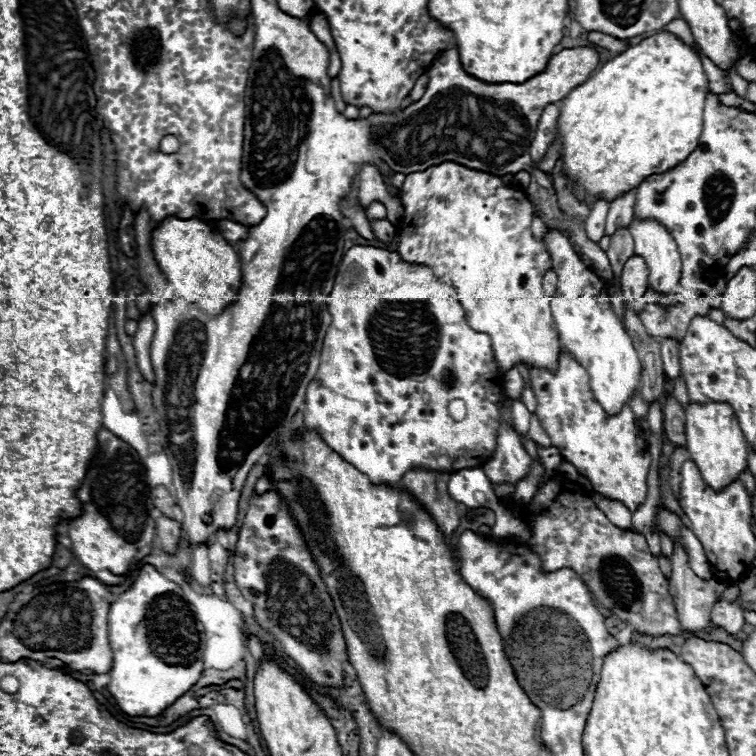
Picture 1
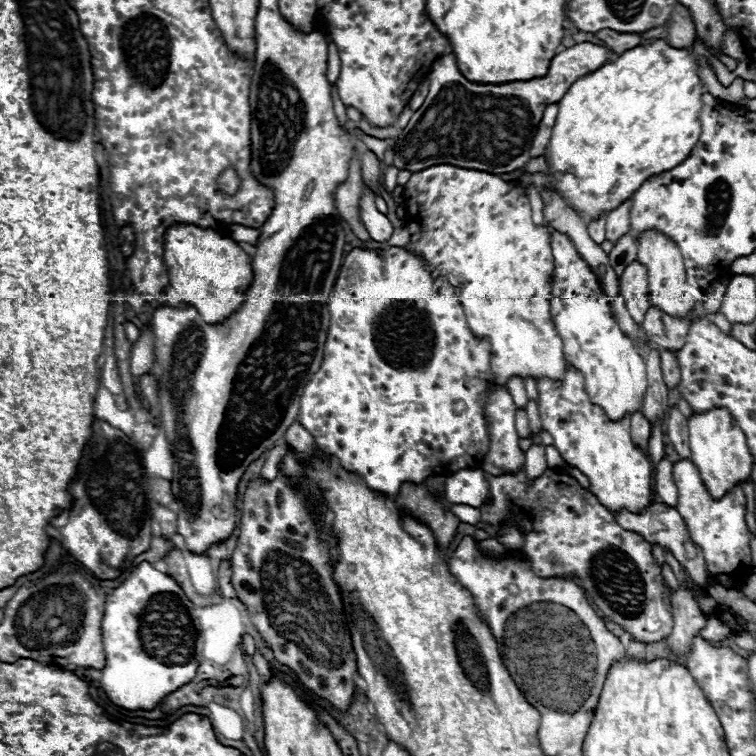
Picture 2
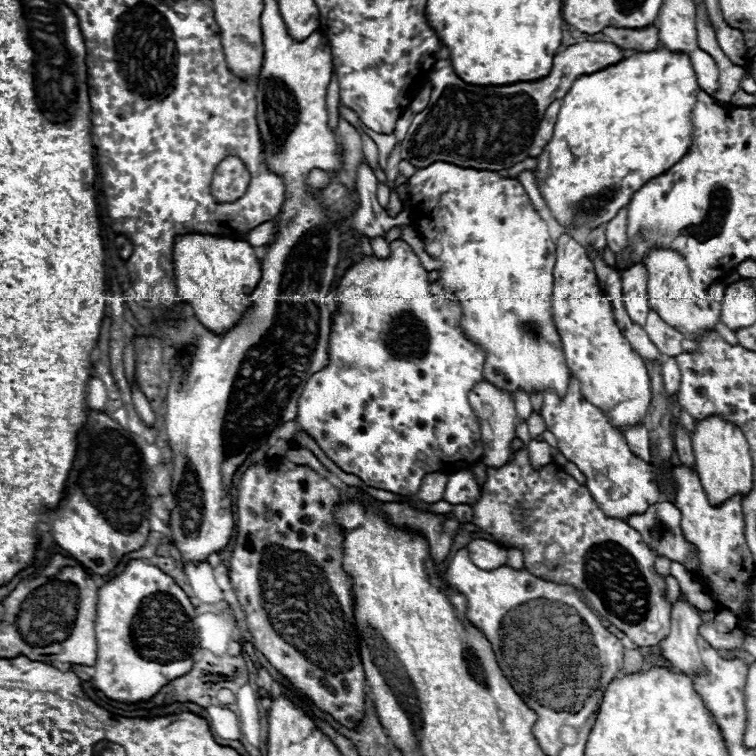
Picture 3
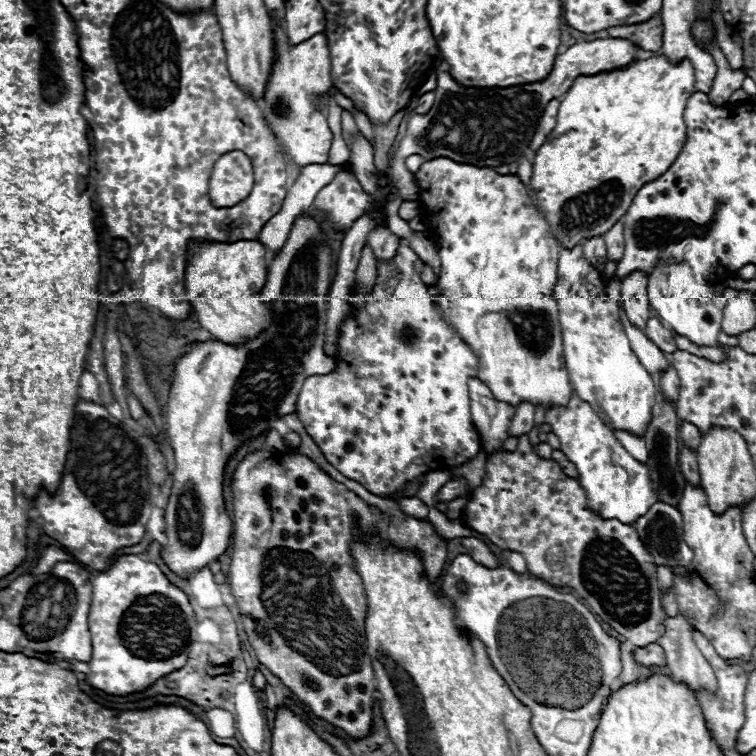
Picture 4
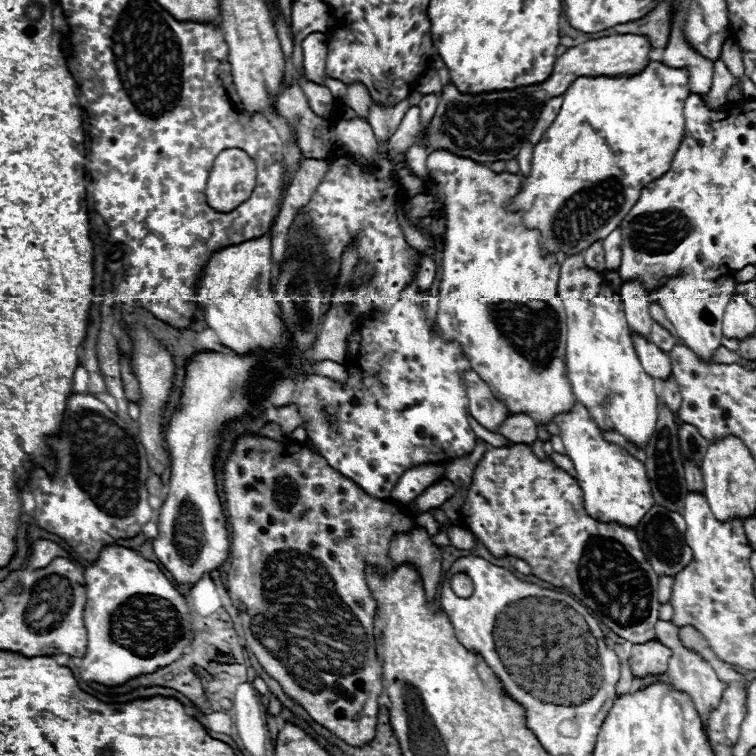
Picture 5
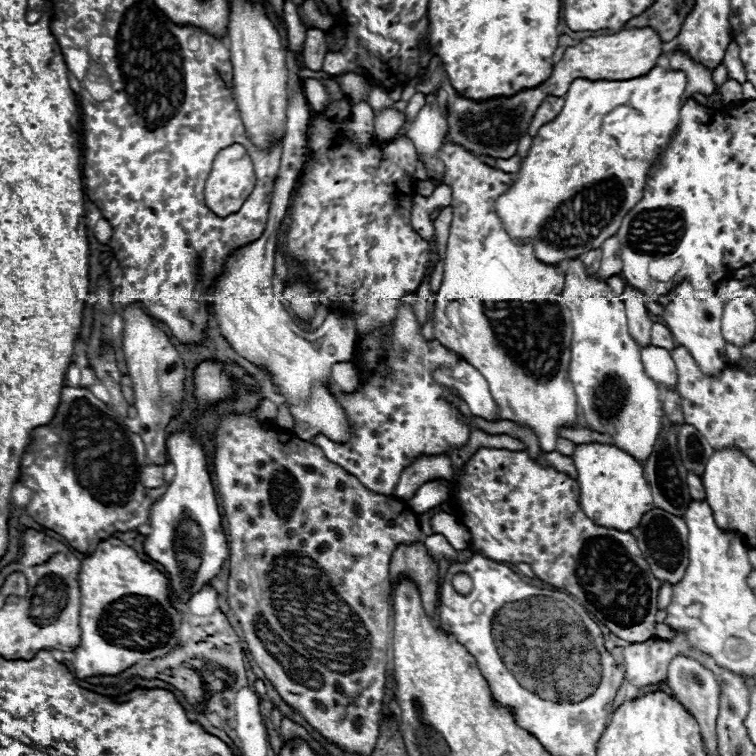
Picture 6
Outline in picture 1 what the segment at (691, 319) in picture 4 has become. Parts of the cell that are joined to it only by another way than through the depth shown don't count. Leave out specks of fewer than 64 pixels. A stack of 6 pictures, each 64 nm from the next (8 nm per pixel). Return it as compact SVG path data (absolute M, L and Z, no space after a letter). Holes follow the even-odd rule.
M634 220L628 226L630 234L634 236L634 250L640 258L644 258L646 266L648 266L648 286L650 290L654 290L658 294L658 300L662 306L674 306L680 304L684 298L682 296L668 296L670 292L676 292L680 286L680 276L682 276L682 260L680 260L680 252L678 246L674 242L674 238L668 234L668 230L652 220Z

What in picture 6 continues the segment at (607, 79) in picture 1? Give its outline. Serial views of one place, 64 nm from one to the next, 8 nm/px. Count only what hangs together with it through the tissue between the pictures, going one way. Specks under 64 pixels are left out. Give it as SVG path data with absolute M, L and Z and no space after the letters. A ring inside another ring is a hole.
M654 66L650 74L632 80L574 80L564 96L566 102L562 112L538 130L526 158L520 162L512 186L494 202L496 214L512 240L530 240L540 262L560 264L600 248L614 236L622 218L642 198L648 166L656 160L660 150L668 146L668 138L678 126L680 96L684 88L684 72L664 72L660 66Z

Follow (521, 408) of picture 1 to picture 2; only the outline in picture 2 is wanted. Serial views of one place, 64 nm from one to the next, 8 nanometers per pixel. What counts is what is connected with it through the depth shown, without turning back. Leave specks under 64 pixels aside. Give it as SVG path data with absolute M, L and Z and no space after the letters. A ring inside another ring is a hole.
M524 410L516 412L516 432L520 438L530 438L530 430L528 430L528 418Z

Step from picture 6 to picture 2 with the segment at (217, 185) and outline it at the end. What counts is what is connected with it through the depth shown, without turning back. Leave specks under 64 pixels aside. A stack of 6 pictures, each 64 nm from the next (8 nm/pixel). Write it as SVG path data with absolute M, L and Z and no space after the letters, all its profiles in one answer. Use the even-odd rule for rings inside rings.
M226 168L218 178L218 190L222 194L236 194L240 188L240 176L234 168Z

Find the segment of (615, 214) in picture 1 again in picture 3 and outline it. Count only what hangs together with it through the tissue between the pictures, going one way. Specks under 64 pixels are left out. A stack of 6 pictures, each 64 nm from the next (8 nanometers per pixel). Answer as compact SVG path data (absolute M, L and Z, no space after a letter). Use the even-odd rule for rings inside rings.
M626 208L620 210L620 214L616 214L616 218L612 218L612 222L608 222L606 226L606 240L608 240L608 248L614 254L620 254L626 248Z

